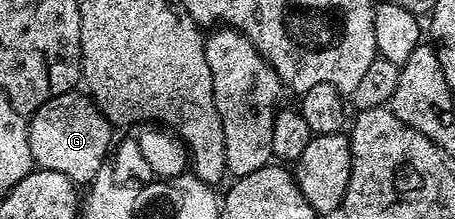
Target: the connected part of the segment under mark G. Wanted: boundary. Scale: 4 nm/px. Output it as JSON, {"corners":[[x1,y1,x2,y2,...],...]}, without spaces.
{"corners":[[74,89,59,97,51,97,51,101,39,105,39,109,28,116,29,144,33,162,40,170,63,173,63,177,67,177,75,185,88,185,106,166,115,131,107,116,98,109,92,98,85,93,80,95,79,92,80,90]]}

